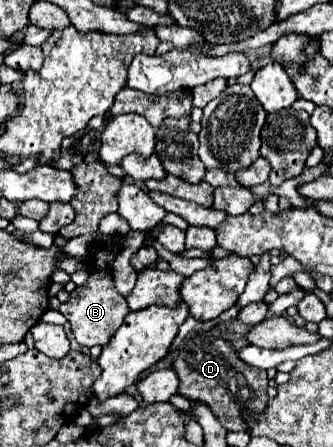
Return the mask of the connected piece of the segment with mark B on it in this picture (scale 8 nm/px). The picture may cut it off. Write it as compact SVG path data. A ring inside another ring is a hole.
M90 243L88 257L86 257L88 281L76 287L70 293L70 299L58 307L58 311L68 319L76 341L84 347L106 345L112 339L112 335L120 329L124 317L130 311L126 307L126 299L116 291L112 279L112 263L120 251L122 251L122 243Z

